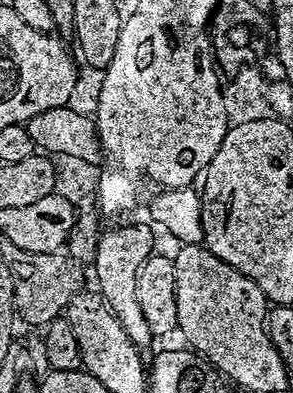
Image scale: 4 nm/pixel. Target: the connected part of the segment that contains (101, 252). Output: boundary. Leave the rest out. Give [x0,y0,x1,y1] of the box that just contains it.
[92,227,155,349]

